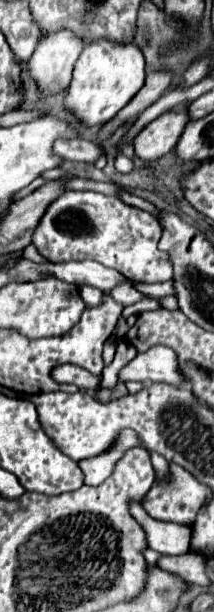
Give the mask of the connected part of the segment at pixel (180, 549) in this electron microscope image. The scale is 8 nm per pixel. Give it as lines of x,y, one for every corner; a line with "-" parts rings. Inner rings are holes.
139,503
131,505
130,513
138,518
138,522
142,522
152,550
160,554
178,556
190,548
190,536
192,536
190,526
184,526
178,522
156,520

